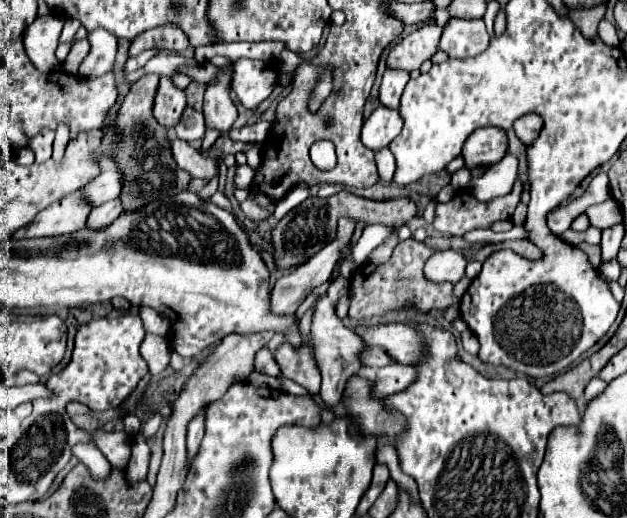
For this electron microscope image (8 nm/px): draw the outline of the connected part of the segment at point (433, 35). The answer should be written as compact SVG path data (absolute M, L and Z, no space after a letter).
M427 23L419 29L415 29L411 35L407 35L403 41L399 41L389 57L387 67L389 69L403 69L403 71L415 71L421 67L423 61L431 59L439 49L443 27L435 23Z

